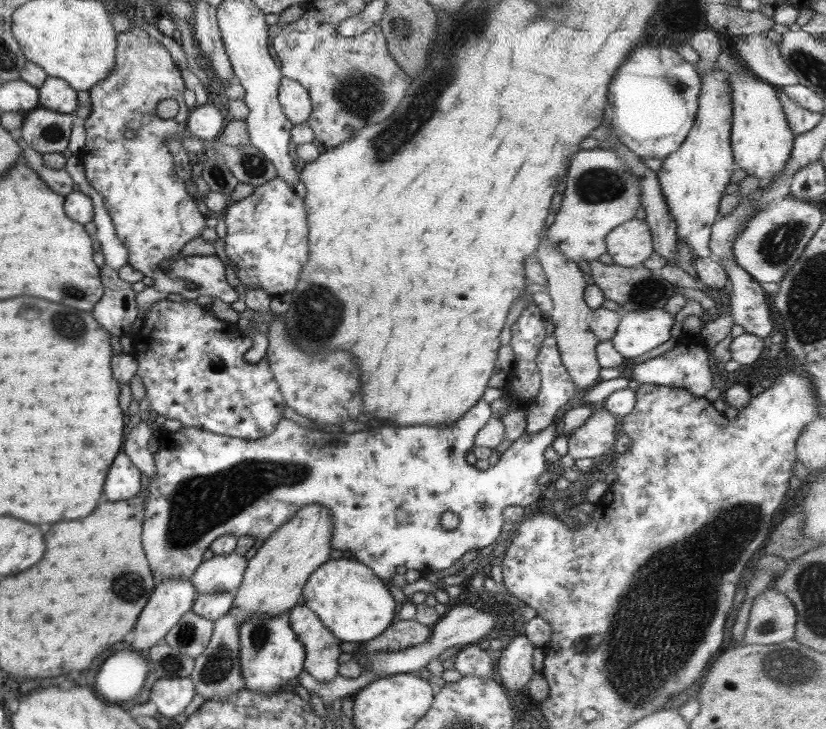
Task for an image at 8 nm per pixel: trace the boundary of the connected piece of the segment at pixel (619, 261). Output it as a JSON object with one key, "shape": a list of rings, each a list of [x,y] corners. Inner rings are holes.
{"shape":[[[634,217],[623,222],[610,231],[605,241],[613,263],[626,268],[641,266],[655,253],[650,227],[645,219]]]}

